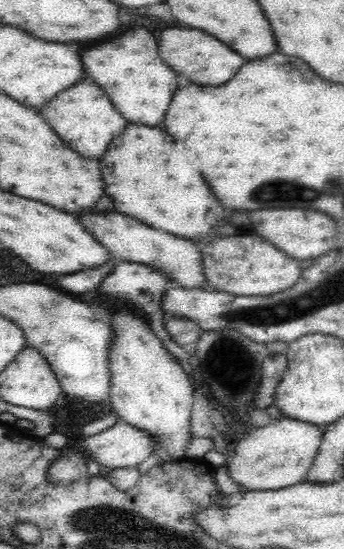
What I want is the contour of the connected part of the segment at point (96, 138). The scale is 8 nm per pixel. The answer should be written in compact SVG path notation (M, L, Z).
M89 79L62 90L38 112L70 148L86 158L96 160L102 158L110 142L118 138L128 124L128 121L124 120L112 106L108 96L102 92L102 87Z

